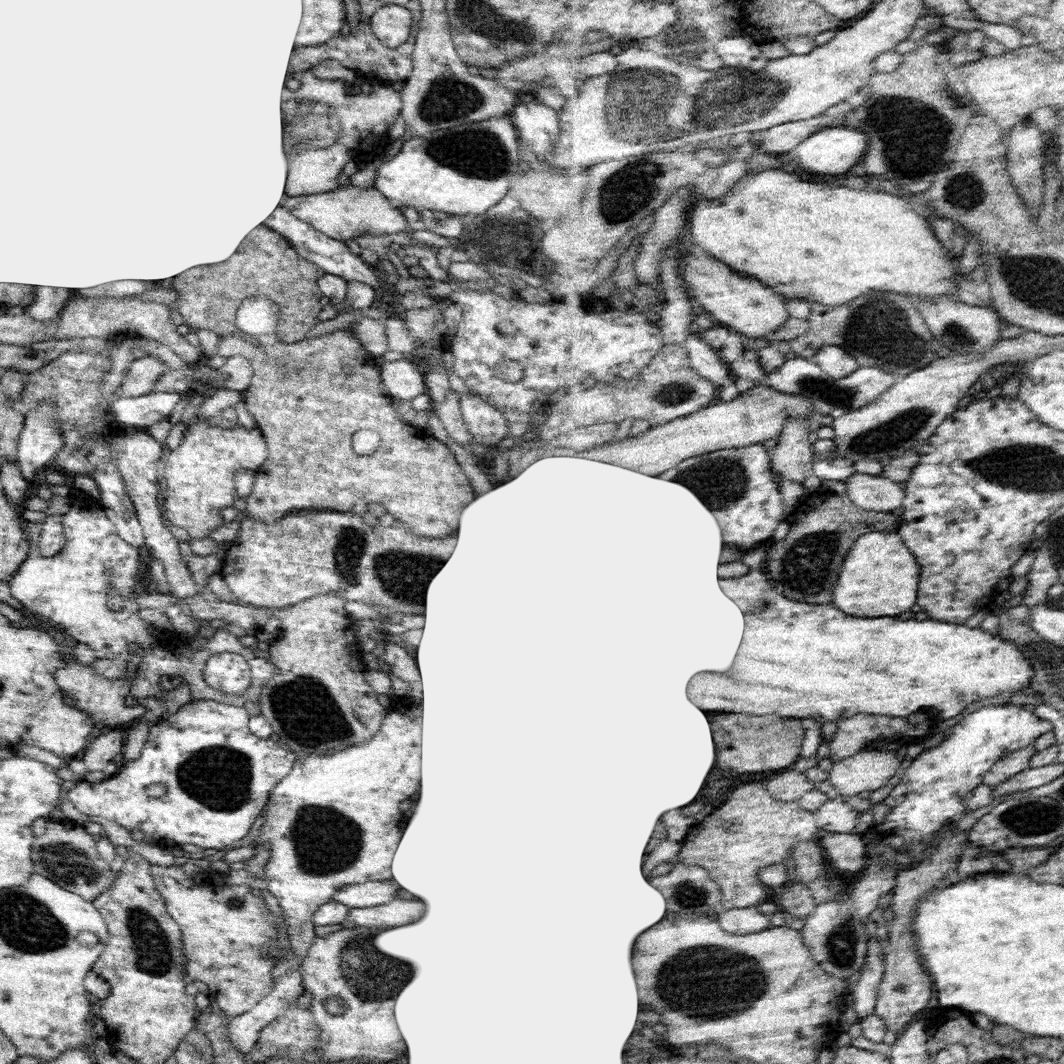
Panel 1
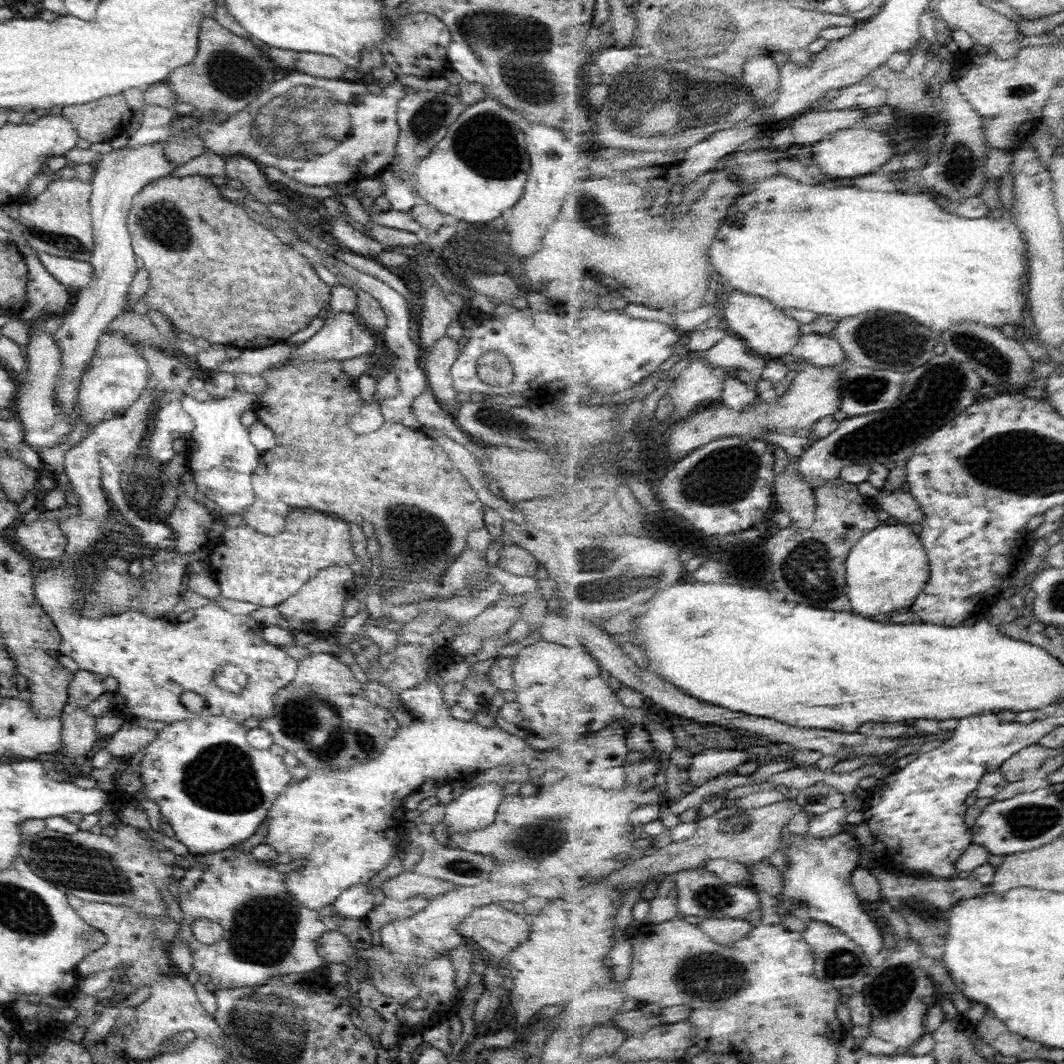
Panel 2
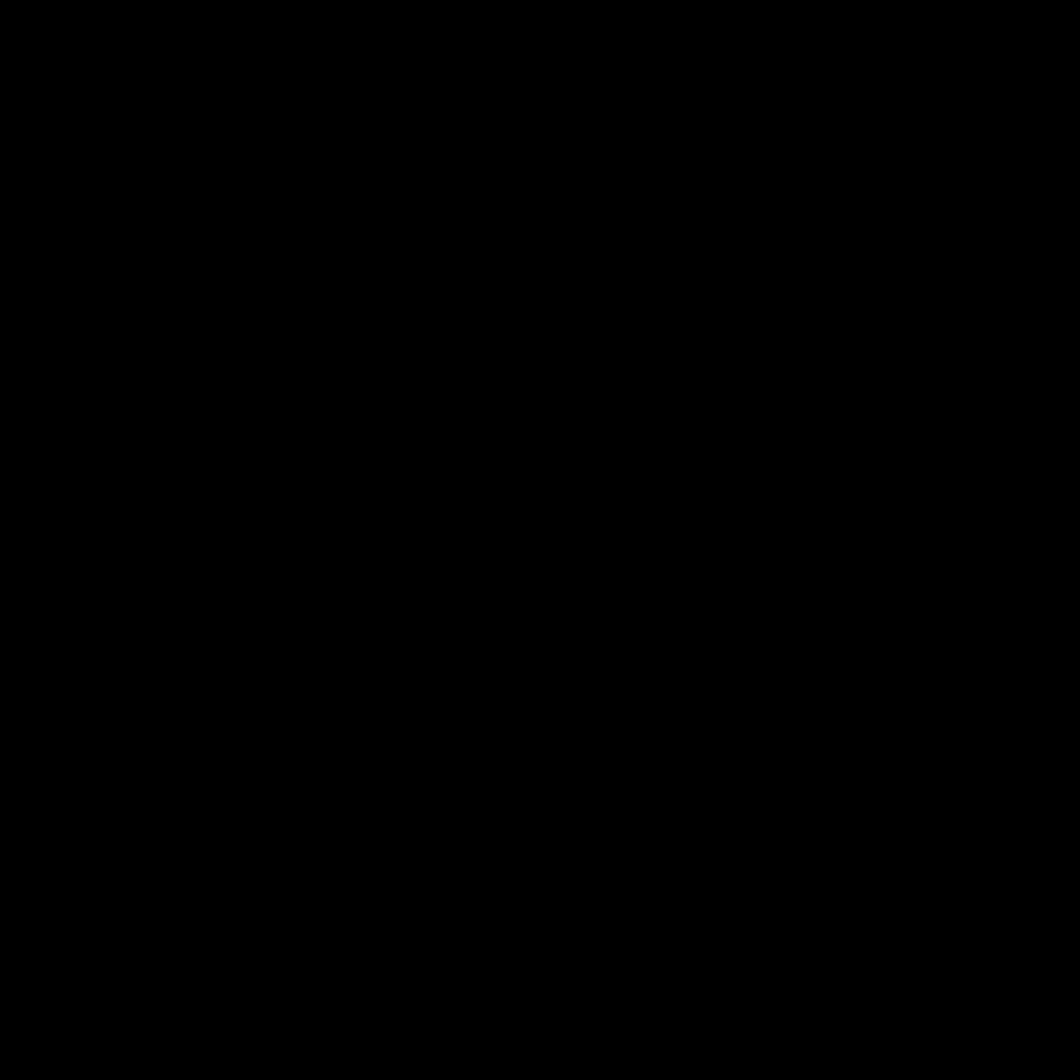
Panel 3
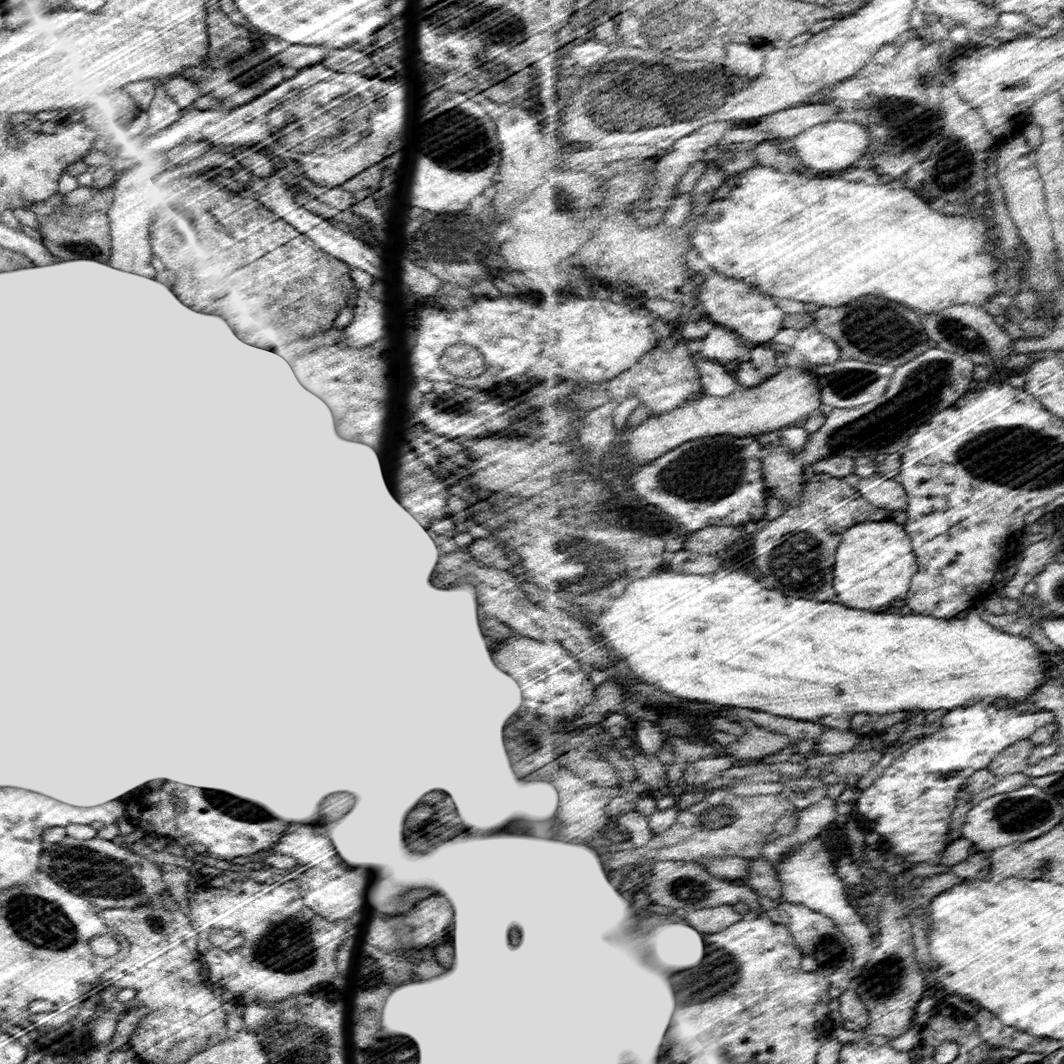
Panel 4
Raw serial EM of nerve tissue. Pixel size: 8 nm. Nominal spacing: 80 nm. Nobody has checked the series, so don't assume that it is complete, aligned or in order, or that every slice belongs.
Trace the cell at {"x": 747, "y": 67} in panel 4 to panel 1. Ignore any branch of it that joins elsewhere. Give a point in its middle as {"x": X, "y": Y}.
{"x": 744, "y": 53}

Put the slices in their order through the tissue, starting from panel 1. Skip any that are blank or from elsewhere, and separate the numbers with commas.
1, 4, 2

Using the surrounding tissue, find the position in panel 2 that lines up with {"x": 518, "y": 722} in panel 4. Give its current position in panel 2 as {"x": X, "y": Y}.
{"x": 543, "y": 730}

